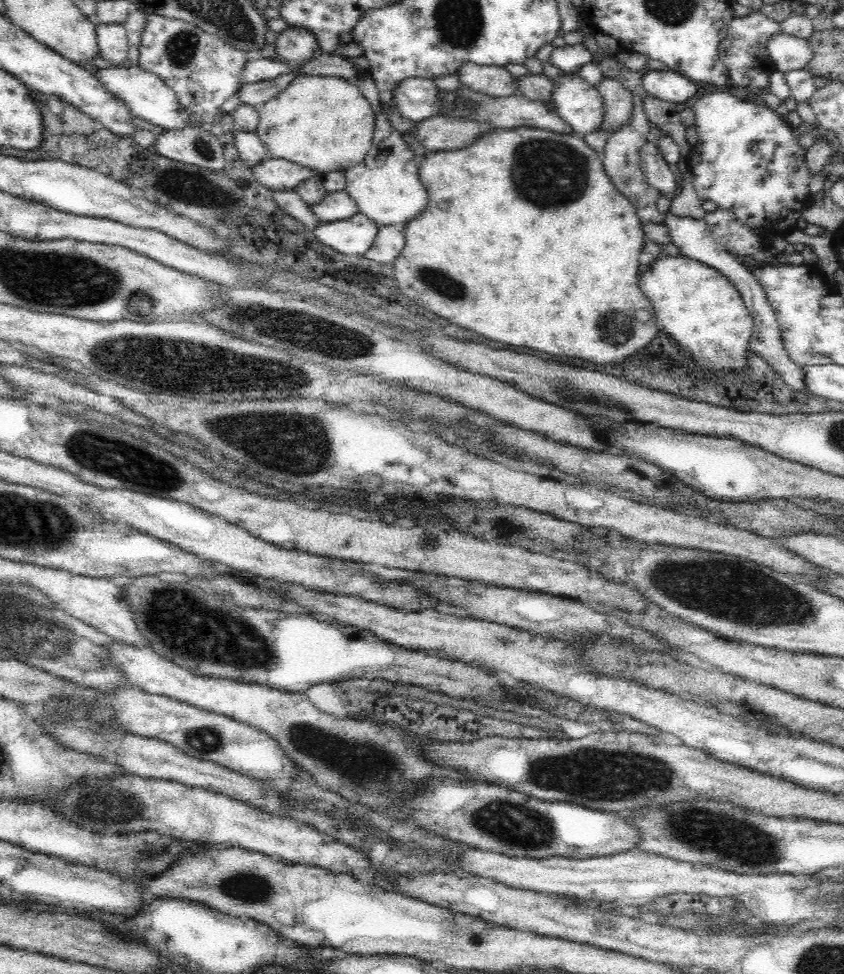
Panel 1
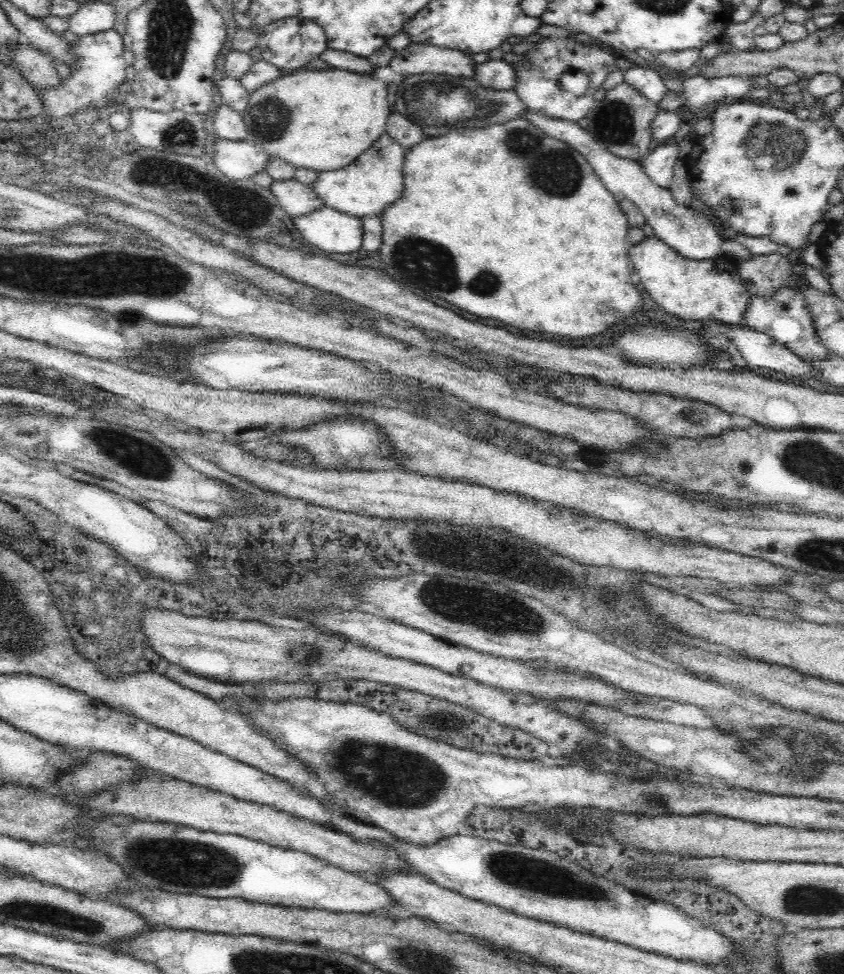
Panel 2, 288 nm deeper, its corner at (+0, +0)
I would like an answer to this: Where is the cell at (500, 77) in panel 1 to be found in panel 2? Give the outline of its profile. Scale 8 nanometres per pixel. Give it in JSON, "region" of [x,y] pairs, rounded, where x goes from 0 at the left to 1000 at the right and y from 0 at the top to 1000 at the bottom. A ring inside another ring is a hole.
{"region":[[[483,45],[479,51],[469,53],[462,70],[474,78],[545,78],[562,82],[562,70],[566,64],[552,53],[528,51],[512,45]]]}

